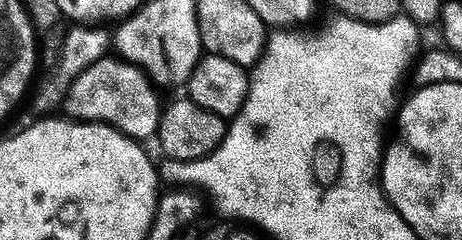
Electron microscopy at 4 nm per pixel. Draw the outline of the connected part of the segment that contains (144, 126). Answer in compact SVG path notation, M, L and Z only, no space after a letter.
M125 58L110 59L95 60L88 70L78 75L76 82L72 82L66 95L65 115L78 122L108 124L125 136L139 142L145 141L145 136L153 137L158 131L160 103L154 93L155 85L137 64Z

